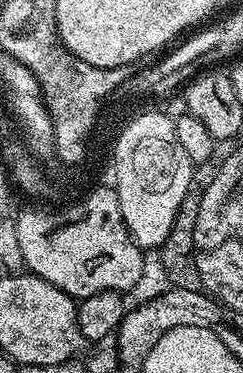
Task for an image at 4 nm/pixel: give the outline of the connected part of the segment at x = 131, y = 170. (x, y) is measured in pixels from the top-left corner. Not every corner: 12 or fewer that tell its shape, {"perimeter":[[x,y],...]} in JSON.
{"perimeter":[[171,116],[144,117],[118,146],[130,237],[161,248],[195,163]]}

